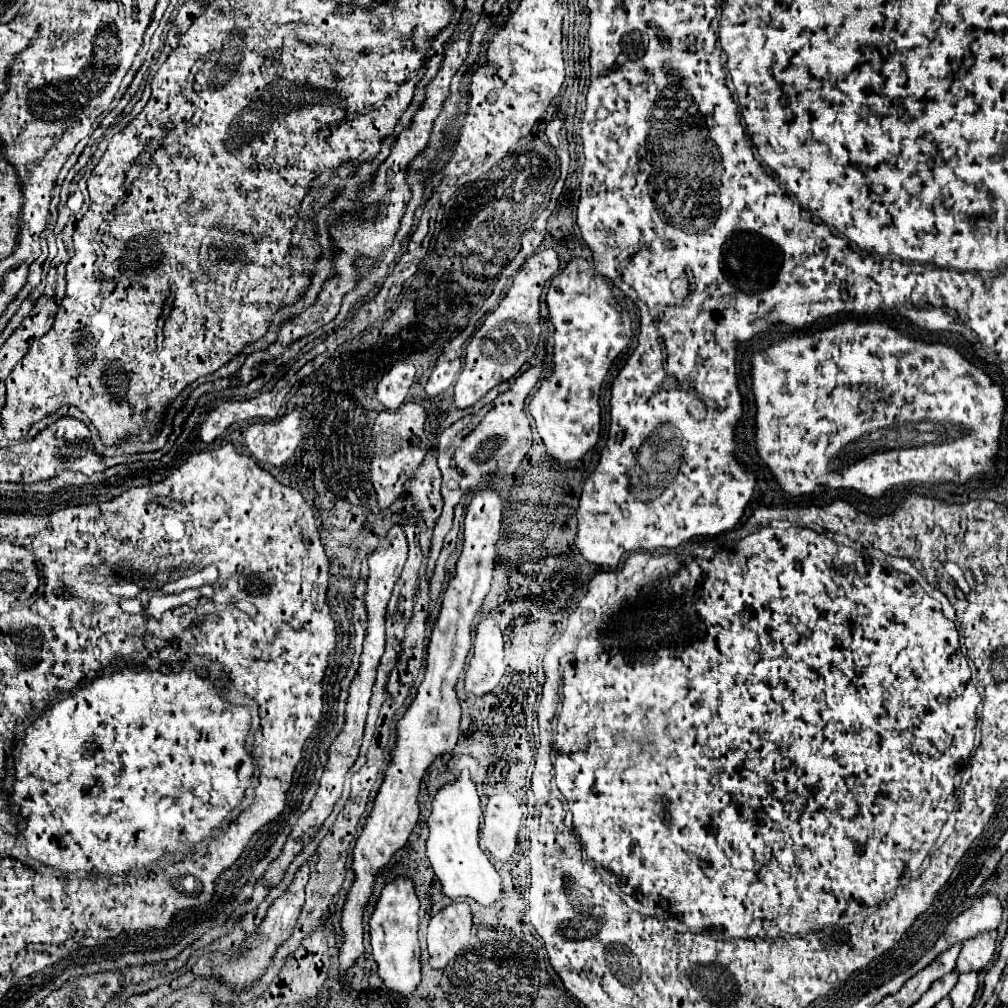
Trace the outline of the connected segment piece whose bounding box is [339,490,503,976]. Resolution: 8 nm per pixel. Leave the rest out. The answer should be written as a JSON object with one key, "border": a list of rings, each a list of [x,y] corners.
{"border":[[[481,490],[473,496],[467,506],[465,516],[465,536],[461,556],[457,560],[455,578],[445,590],[439,618],[431,630],[431,640],[427,646],[427,666],[425,678],[417,688],[411,706],[397,722],[395,744],[391,748],[391,762],[383,774],[383,784],[373,802],[373,810],[365,820],[363,832],[357,838],[353,850],[353,872],[355,880],[349,888],[347,900],[341,910],[341,930],[343,944],[339,948],[339,974],[343,976],[351,966],[357,964],[357,958],[363,954],[363,912],[371,900],[373,886],[381,870],[393,858],[397,850],[405,846],[411,830],[419,820],[419,790],[421,780],[427,774],[429,766],[441,756],[453,752],[459,738],[461,708],[455,696],[457,678],[465,666],[465,658],[471,650],[471,626],[481,610],[481,604],[489,592],[493,562],[495,562],[495,544],[501,530],[501,498],[495,490]]]}

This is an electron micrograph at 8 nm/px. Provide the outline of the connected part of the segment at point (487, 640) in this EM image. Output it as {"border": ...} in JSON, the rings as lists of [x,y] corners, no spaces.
{"border":[[[481,620],[475,630],[473,656],[465,672],[465,692],[485,696],[495,690],[503,674],[503,634],[491,620]]]}

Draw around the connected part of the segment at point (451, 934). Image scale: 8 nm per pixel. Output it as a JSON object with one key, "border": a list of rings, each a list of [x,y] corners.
{"border":[[[451,902],[437,916],[431,918],[427,928],[427,948],[431,966],[441,970],[453,960],[471,934],[471,910],[467,902]]]}

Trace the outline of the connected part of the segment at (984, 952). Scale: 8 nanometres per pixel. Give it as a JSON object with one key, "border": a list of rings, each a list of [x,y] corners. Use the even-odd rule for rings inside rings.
{"border":[[[989,932],[983,936],[975,936],[975,940],[967,940],[963,944],[961,954],[957,958],[955,974],[967,974],[967,972],[981,972],[993,958],[995,948],[995,936],[997,932]]]}

